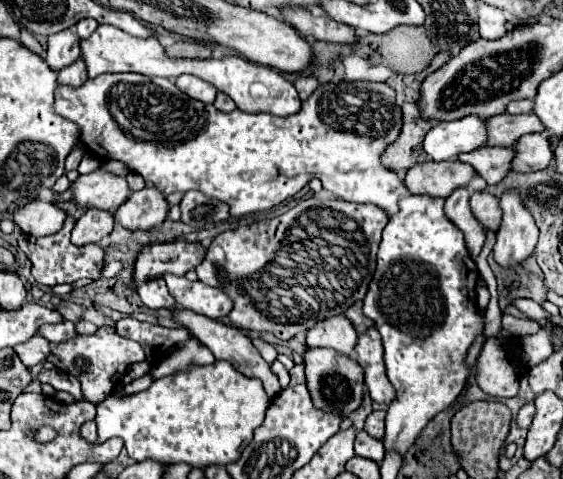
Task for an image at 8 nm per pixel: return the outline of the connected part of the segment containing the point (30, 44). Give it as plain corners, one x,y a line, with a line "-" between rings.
25,28
21,29
20,42
32,52
39,54
41,57
45,57
46,51
41,47
35,36
29,33

